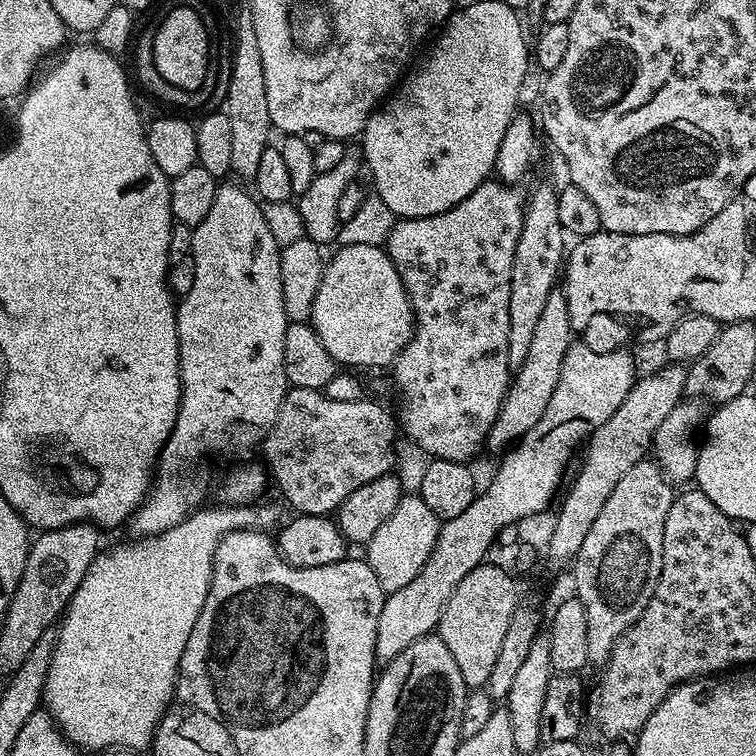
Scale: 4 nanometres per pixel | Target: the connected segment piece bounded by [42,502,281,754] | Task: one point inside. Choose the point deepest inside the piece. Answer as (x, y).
(119, 642)

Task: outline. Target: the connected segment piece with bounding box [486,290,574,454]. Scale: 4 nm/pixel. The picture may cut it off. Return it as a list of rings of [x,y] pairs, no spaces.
[[[554,290],[550,294],[550,298],[546,298],[546,306],[543,307],[542,314],[538,317],[538,323],[536,323],[534,335],[530,341],[530,350],[526,353],[526,362],[522,362],[522,366],[515,369],[508,385],[508,392],[504,395],[504,405],[500,408],[494,426],[488,431],[487,451],[497,452],[497,454],[503,453],[505,449],[524,437],[534,426],[534,422],[538,422],[542,418],[542,414],[550,402],[550,394],[560,380],[560,367],[564,361],[564,356],[573,343],[574,333],[570,322],[570,310],[566,306],[566,298],[563,291]]]

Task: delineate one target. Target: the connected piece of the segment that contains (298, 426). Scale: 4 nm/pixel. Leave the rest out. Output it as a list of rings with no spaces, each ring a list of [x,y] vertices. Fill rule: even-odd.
[[[289,387],[288,393],[284,396],[282,406],[278,410],[275,426],[270,429],[268,435],[262,441],[265,460],[263,463],[266,465],[271,479],[272,476],[276,479],[276,484],[280,487],[281,494],[288,499],[289,506],[296,508],[292,510],[306,516],[327,516],[335,513],[336,509],[343,505],[344,500],[350,498],[350,494],[354,494],[354,490],[358,490],[358,486],[366,486],[370,482],[374,482],[374,478],[382,478],[393,471],[392,463],[396,460],[396,436],[398,437],[398,424],[394,419],[393,413],[391,416],[382,405],[375,404],[371,398],[365,398],[358,402],[334,402],[334,398],[324,395],[323,391],[315,388]]]

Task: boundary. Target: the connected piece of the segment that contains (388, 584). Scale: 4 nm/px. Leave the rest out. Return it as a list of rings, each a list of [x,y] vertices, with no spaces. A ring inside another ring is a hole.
[[[418,494],[403,495],[390,518],[374,533],[374,538],[366,545],[366,562],[374,570],[374,578],[378,578],[378,586],[384,593],[402,590],[406,582],[413,578],[426,566],[426,558],[430,558],[430,550],[434,550],[434,542],[440,533],[442,521],[422,502]]]

